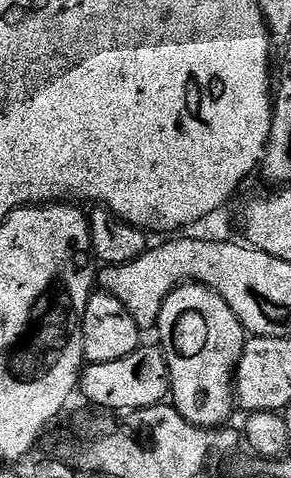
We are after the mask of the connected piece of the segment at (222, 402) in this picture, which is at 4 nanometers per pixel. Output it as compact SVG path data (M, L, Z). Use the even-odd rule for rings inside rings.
M186 283L177 288L163 301L157 318L156 334L161 334L159 346L165 353L169 366L169 390L171 403L191 425L202 428L220 428L230 422L235 411L235 372L237 362L243 357L247 332L239 317L231 313L231 305L219 297L210 287L199 283Z

